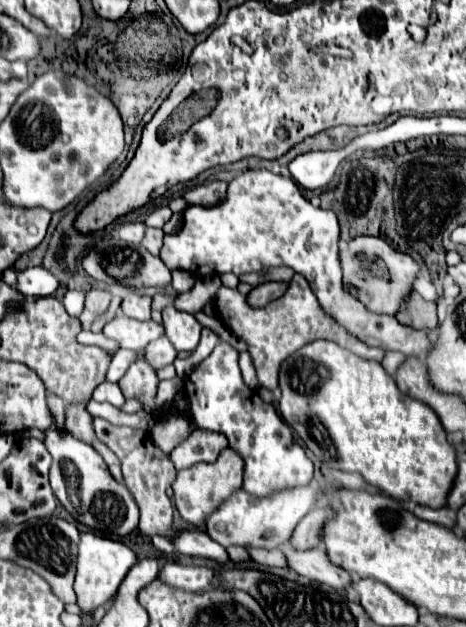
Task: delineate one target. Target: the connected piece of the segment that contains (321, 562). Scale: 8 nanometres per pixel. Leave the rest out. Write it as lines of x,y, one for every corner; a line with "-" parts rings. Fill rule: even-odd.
291,540
279,544
279,550
285,554
289,568
293,568
299,576
309,580
327,584
337,590
345,590
351,584
351,576
341,566
333,564
327,556
325,548
311,548
311,550
297,550

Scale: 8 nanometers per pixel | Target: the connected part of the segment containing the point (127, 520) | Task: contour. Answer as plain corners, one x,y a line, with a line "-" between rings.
55,422
43,430
43,434
43,444
53,458
49,472
51,488
59,502
71,512
71,516
77,522
109,536
127,536
133,532
139,524
139,508
131,492
109,474
99,452
91,444
69,434
67,428
57,428

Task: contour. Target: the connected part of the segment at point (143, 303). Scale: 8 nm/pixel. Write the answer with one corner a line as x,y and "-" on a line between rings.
127,294
123,298
121,310
135,320
151,320
151,298
149,296
137,296
137,294

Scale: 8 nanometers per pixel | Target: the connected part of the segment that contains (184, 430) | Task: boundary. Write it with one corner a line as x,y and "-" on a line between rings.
179,416
179,418
169,418
167,422
157,422
151,428
151,438
155,446
163,448
165,454
169,454
179,442
183,442
189,432
193,430
189,416

